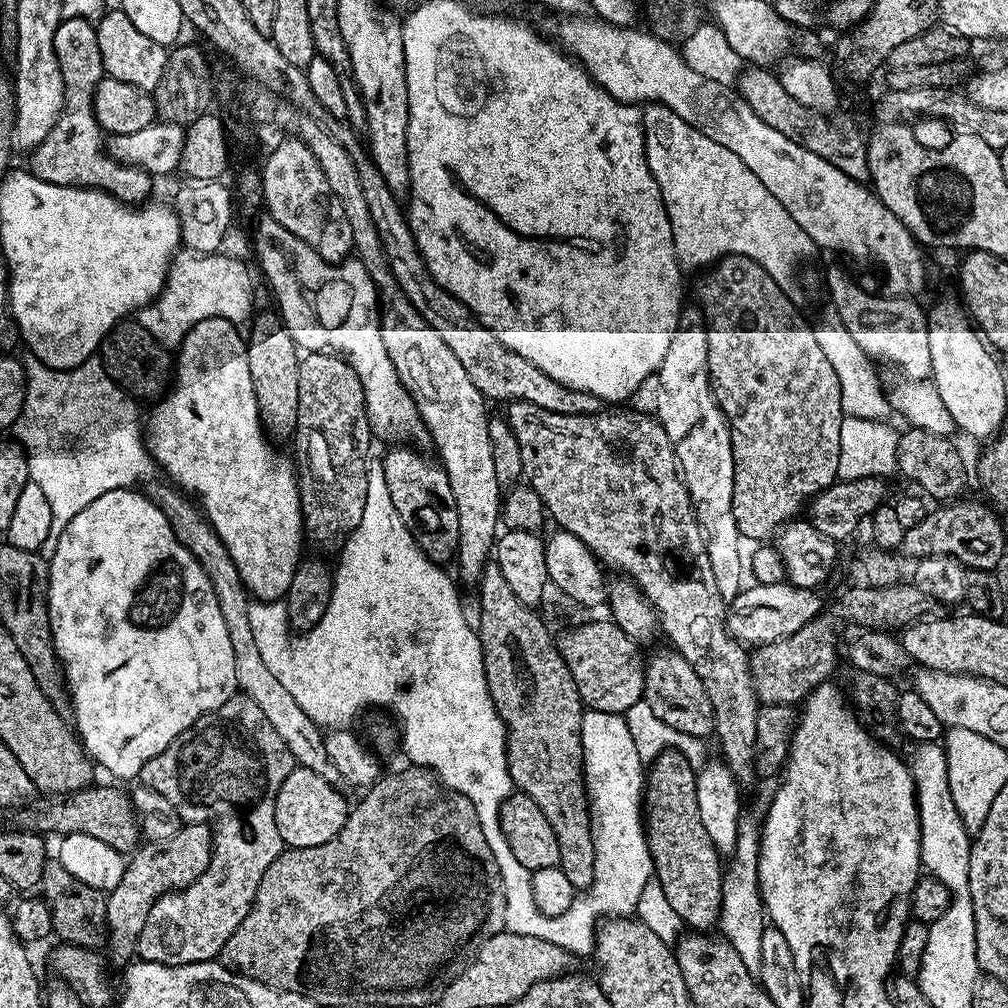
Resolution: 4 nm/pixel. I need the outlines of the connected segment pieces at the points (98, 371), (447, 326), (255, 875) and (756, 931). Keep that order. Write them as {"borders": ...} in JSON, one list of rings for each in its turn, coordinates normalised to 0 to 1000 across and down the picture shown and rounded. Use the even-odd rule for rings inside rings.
{"borders":[[[[31,351],[25,354],[22,357],[26,370],[24,402],[14,422],[14,433],[23,440],[28,452],[31,479],[42,482],[46,495],[50,497],[52,513],[48,534],[55,538],[62,534],[62,526],[69,522],[69,514],[85,506],[93,494],[101,494],[101,490],[109,490],[109,486],[134,485],[139,479],[150,477],[154,473],[151,471],[157,468],[157,461],[147,446],[141,409],[139,413],[135,406],[136,398],[109,376],[98,356],[92,355],[75,365],[61,367],[46,364]]],[[[362,185],[359,193],[363,196],[367,216],[371,216],[371,228],[375,228],[375,236],[379,236],[379,246],[385,257],[389,274],[393,277],[393,283],[420,317],[431,323],[435,331],[438,331],[442,343],[450,347],[454,359],[458,359],[462,371],[466,371],[470,383],[474,383],[481,398],[521,397],[538,407],[566,413],[584,413],[596,408],[597,399],[589,391],[569,387],[558,379],[550,379],[550,375],[546,375],[542,367],[534,367],[530,359],[518,355],[518,351],[510,351],[510,347],[506,347],[498,336],[497,330],[476,320],[457,298],[450,296],[450,292],[446,292],[438,283],[434,282],[433,277],[425,271],[423,260],[415,248],[398,199],[387,188],[380,185],[374,187]]],[[[241,688],[230,690],[220,696],[216,704],[196,712],[193,719],[177,728],[177,732],[173,732],[173,736],[169,736],[161,748],[149,752],[149,756],[143,758],[137,771],[138,777],[161,788],[174,801],[180,814],[212,819],[213,833],[210,854],[208,859],[204,859],[204,867],[200,867],[196,875],[167,885],[160,893],[153,895],[135,936],[138,951],[165,958],[181,958],[210,954],[217,949],[228,927],[232,927],[240,911],[244,911],[256,887],[256,875],[260,875],[260,867],[268,863],[268,855],[272,855],[272,851],[276,851],[284,840],[273,817],[273,793],[276,784],[280,783],[280,776],[293,761],[294,753],[288,748],[284,736],[280,736],[276,724],[268,720],[256,696]]],[[[737,809],[732,819],[732,831],[729,843],[725,846],[725,855],[719,862],[717,871],[716,897],[712,915],[713,926],[724,935],[730,942],[740,962],[747,968],[753,967],[756,952],[756,927],[760,920],[760,906],[754,890],[753,873],[751,871],[751,852],[754,849],[754,817]]]]}

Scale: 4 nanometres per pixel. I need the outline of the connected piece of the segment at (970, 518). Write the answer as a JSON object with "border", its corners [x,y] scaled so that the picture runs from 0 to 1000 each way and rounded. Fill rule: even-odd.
{"border":[[[972,495],[973,497],[959,496],[940,498],[936,502],[926,503],[921,511],[915,514],[915,518],[911,518],[911,522],[897,525],[897,533],[893,539],[895,548],[905,552],[904,554],[945,552],[952,560],[956,561],[957,564],[969,563],[979,567],[991,564],[992,555],[996,552],[996,524],[992,521],[991,514],[987,512],[989,509],[975,495]]]}

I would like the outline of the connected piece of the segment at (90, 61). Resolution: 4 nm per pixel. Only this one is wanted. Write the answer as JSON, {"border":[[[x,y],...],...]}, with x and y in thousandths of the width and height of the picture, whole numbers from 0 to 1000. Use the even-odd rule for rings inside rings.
{"border":[[[82,16],[63,18],[54,36],[54,54],[62,69],[64,82],[63,107],[46,137],[30,152],[30,170],[42,181],[70,187],[95,187],[108,190],[128,204],[139,204],[148,197],[153,177],[144,167],[120,163],[105,153],[105,132],[93,113],[93,89],[105,72],[101,50],[97,50],[95,24]]]}

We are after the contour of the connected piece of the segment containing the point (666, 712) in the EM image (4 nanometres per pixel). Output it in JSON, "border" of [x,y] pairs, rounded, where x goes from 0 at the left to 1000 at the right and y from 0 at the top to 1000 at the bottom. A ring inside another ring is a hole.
{"border":[[[659,641],[656,647],[642,652],[639,661],[639,694],[661,716],[661,720],[669,720],[677,728],[702,732],[710,725],[708,704],[704,700],[704,692],[700,692],[700,681],[696,681],[696,673],[688,669],[688,661],[677,653],[677,649],[666,642]]]}

